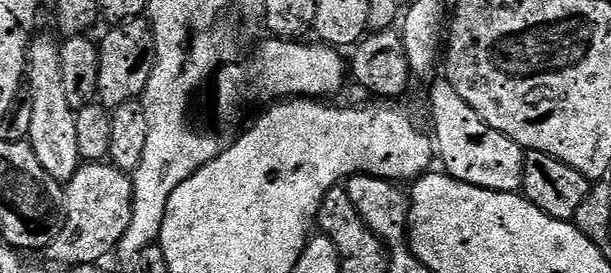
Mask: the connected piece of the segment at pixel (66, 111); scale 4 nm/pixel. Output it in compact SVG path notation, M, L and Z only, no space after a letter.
M38 30L29 43L29 52L25 55L27 91L29 87L30 95L28 98L33 104L27 141L35 149L35 157L39 157L39 165L43 165L43 169L47 169L51 177L68 181L77 172L83 160L75 138L77 112L71 109L71 101L67 101L67 89L63 89L61 43L58 36L50 31Z

